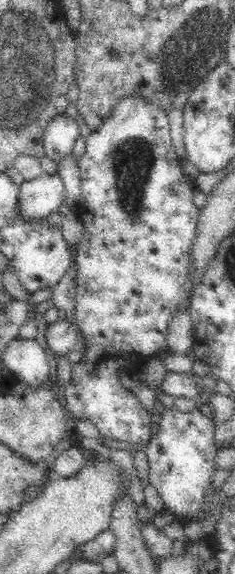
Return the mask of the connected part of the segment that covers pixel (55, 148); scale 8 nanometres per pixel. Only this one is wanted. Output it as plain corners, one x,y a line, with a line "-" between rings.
66,113
54,115
46,126
43,135
43,146
46,157
57,164
65,155
73,151
79,137
78,122

